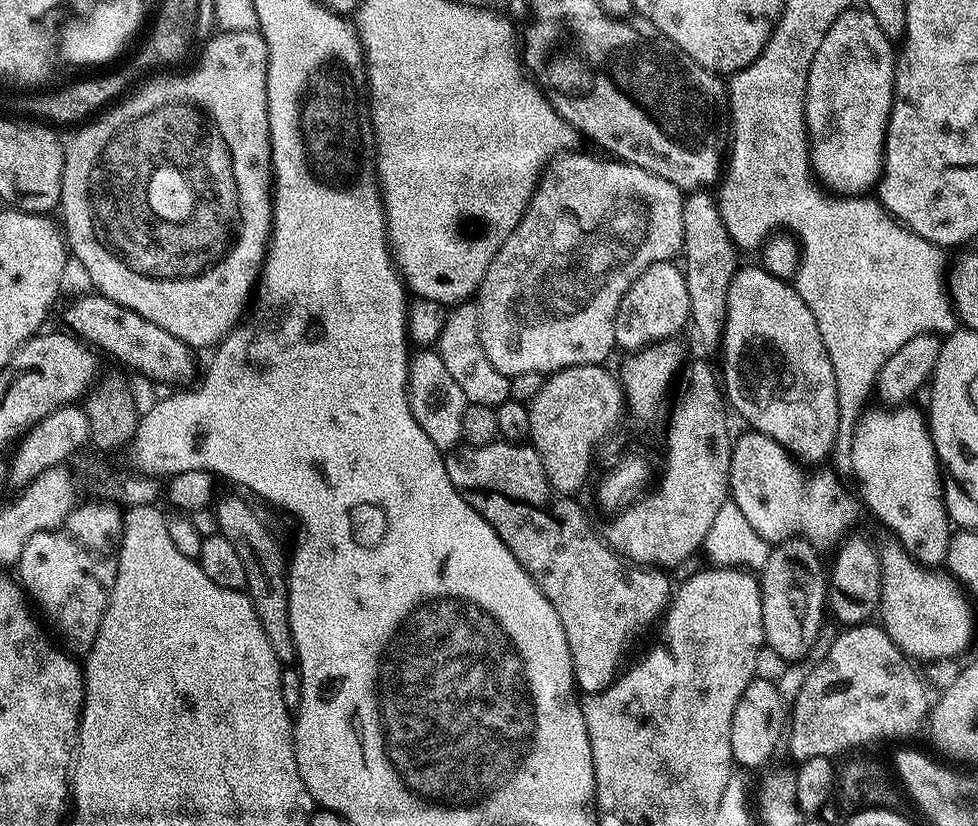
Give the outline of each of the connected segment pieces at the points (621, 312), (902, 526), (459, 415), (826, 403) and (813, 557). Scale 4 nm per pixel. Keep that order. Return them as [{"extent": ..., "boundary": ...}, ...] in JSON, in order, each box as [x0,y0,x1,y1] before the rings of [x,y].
[{"extent":[616,260,690,354],"boundary":[[[670,260],[654,262],[654,266],[646,269],[632,283],[630,290],[626,290],[626,294],[618,306],[618,314],[616,315],[616,348],[620,350],[625,348],[625,353],[631,354],[639,352],[641,348],[648,348],[660,340],[679,337],[681,335],[679,332],[683,330],[684,323],[686,325],[689,323],[690,317],[690,295],[687,290],[683,267],[679,263]]]},{"extent":[850,406,954,570],"boundary":[[[876,406],[873,412],[872,409],[865,411],[860,417],[859,424],[856,425],[850,472],[851,475],[856,475],[856,480],[860,483],[858,496],[863,507],[867,511],[869,508],[896,535],[893,537],[918,563],[932,570],[947,561],[954,525],[949,520],[948,511],[944,505],[942,465],[936,456],[932,432],[928,429],[925,413],[921,409],[919,412],[918,409],[912,407]]]},{"extent":[409,350,467,452],"boundary":[[[422,350],[409,363],[409,400],[415,420],[441,452],[452,451],[461,443],[462,419],[467,408],[465,394],[437,351]]]},{"extent":[722,266,838,466],"boundary":[[[756,266],[756,268],[741,267],[733,281],[730,282],[728,313],[726,314],[722,343],[723,354],[722,391],[727,403],[730,405],[731,411],[733,413],[736,411],[748,423],[745,425],[749,429],[774,438],[774,442],[778,442],[790,455],[796,457],[797,461],[803,462],[805,465],[812,464],[811,466],[816,466],[831,457],[832,447],[838,434],[838,386],[834,380],[834,366],[830,366],[830,354],[826,354],[826,346],[822,342],[822,334],[818,334],[818,322],[814,322],[814,314],[810,314],[810,306],[806,306],[806,302],[802,302],[802,298],[795,286],[787,280],[779,280],[777,276],[767,272],[763,266]]]},{"extent":[758,538,828,660],"boundary":[[[793,538],[784,540],[772,548],[766,566],[759,569],[758,579],[762,590],[762,626],[764,627],[764,643],[773,648],[784,660],[800,660],[816,644],[820,636],[820,627],[826,620],[828,602],[828,581],[826,564],[820,561],[821,553],[809,540]]]}]

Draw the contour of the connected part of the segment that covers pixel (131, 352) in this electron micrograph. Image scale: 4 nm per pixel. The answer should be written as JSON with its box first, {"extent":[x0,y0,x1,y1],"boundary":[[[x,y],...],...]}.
{"extent":[63,294,197,386],"boundary":[[[99,294],[91,295],[80,296],[65,306],[63,327],[71,335],[87,342],[101,353],[109,352],[114,359],[121,360],[126,367],[133,368],[134,371],[141,372],[142,375],[149,376],[160,384],[188,386],[197,379],[197,353],[189,348],[186,342],[162,330],[162,326],[154,326],[154,322],[146,322],[142,314],[134,314],[134,310],[126,310],[126,306],[118,306],[118,302],[110,298]]]}

